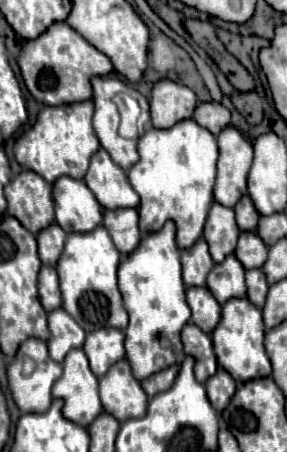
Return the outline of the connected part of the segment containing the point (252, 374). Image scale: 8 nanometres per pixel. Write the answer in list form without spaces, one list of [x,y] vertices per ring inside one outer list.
[[[233,298],[231,302],[223,304],[219,326],[211,332],[215,356],[219,358],[219,366],[227,370],[237,384],[243,384],[253,378],[263,378],[271,374],[271,362],[263,348],[263,316],[257,306],[253,306],[247,298]]]

